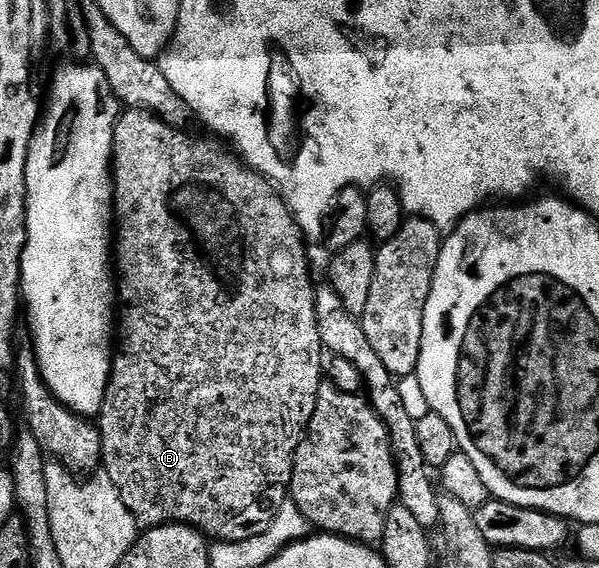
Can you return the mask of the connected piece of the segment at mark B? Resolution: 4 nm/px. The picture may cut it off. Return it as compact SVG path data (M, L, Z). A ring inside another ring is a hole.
M139 108L123 111L114 123L112 224L116 229L116 351L96 423L102 435L104 475L112 478L116 490L120 490L120 498L124 498L124 506L128 506L139 526L148 529L161 524L186 524L203 534L211 534L248 511L273 484L285 485L289 481L294 455L316 410L316 398L324 383L324 349L316 322L316 284L310 281L310 264L306 261L307 241L286 201L271 181L247 168L233 151L225 152L221 143L197 140L182 131L186 130L166 124Z

